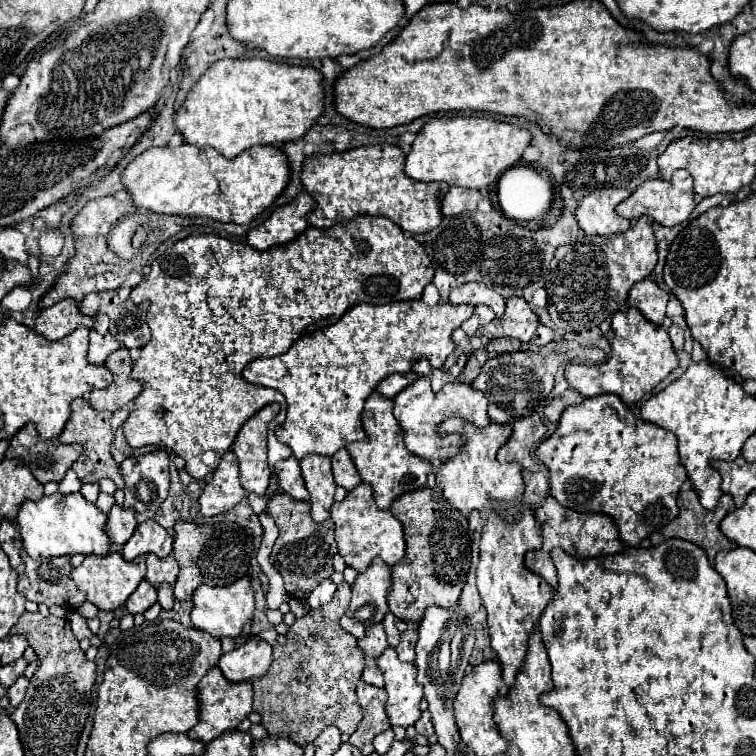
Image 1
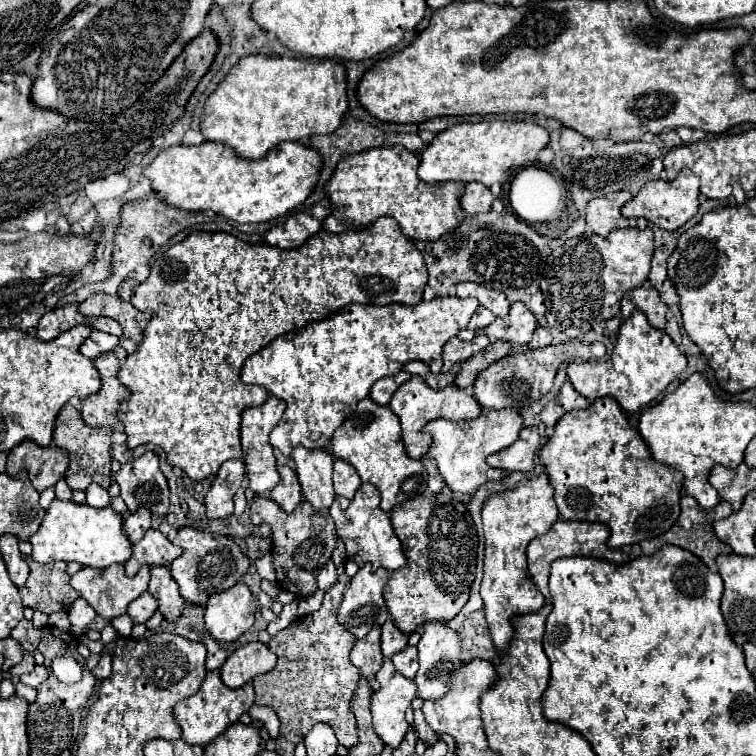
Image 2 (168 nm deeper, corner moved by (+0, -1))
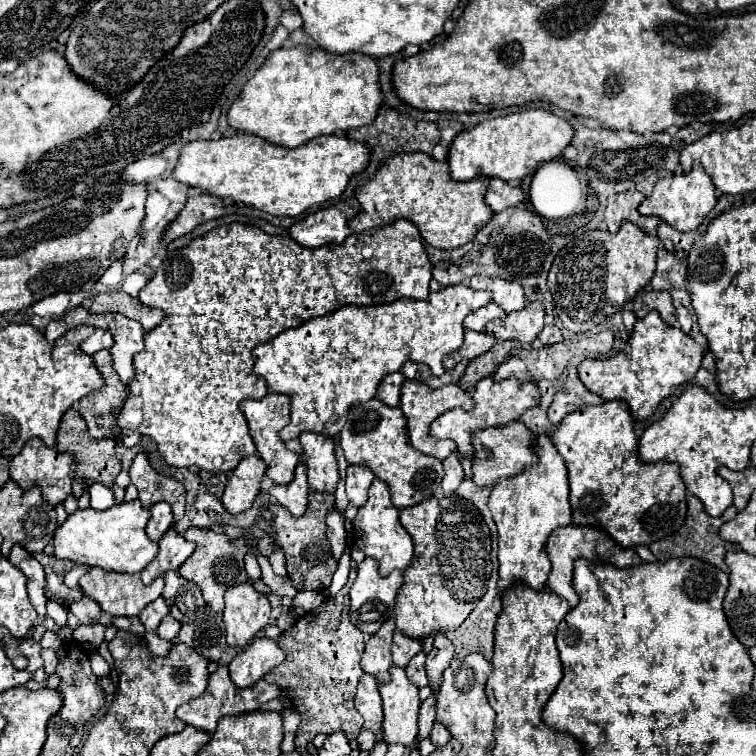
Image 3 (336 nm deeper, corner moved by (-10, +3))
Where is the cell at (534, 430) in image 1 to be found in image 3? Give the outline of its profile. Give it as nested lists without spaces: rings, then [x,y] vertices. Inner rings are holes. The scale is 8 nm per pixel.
[[[510,422],[508,426],[494,426],[494,428],[486,428],[486,430],[478,430],[474,434],[474,448],[476,448],[476,462],[472,462],[472,472],[474,472],[474,482],[478,486],[488,486],[488,484],[496,484],[498,480],[506,480],[512,478],[516,474],[520,474],[524,468],[536,464],[536,434],[530,432],[530,428],[524,422]]]

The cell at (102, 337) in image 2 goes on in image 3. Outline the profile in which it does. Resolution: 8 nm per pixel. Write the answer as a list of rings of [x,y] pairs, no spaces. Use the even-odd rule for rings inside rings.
[[[96,330],[90,338],[86,338],[84,342],[82,342],[82,350],[86,352],[86,354],[94,354],[94,352],[98,352],[98,350],[102,350],[102,348],[112,348],[114,346],[114,338],[110,336],[110,332],[106,332],[106,330]]]

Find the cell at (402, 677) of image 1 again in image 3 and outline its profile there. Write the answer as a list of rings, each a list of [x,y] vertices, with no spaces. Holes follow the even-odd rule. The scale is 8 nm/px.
[[[398,666],[390,668],[392,680],[380,686],[380,696],[384,704],[384,740],[386,744],[412,746],[418,734],[418,686],[414,686],[406,672]]]

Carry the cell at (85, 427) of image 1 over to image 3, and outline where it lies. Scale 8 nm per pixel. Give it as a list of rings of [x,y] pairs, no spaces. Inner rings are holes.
[[[76,408],[66,410],[66,414],[60,420],[60,430],[58,430],[58,442],[56,442],[58,452],[72,452],[76,456],[76,472],[72,480],[74,496],[78,498],[82,494],[84,482],[102,482],[104,486],[114,486],[114,478],[120,472],[120,460],[116,456],[116,442],[112,438],[102,438],[96,440],[90,436],[86,420],[82,420],[82,414]]]

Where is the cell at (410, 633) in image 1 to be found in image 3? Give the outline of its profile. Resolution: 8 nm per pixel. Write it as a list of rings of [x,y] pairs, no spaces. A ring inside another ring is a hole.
[[[418,652],[418,656],[414,656],[414,660],[410,660],[410,664],[406,666],[406,674],[408,674],[410,682],[416,684],[418,688],[424,688],[428,684],[426,670],[424,670],[424,660],[426,660],[426,654]]]

